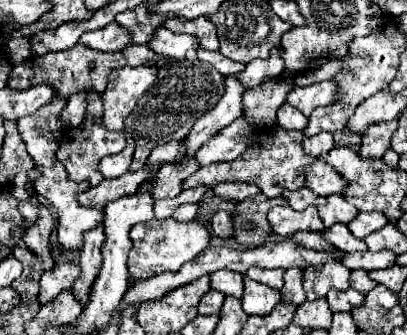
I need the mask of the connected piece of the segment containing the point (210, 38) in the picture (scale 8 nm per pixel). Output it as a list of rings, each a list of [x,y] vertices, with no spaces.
[[[167,18],[163,20],[163,26],[171,32],[179,32],[179,34],[193,34],[199,42],[199,48],[203,50],[217,50],[219,42],[217,42],[217,32],[215,32],[215,24],[211,24],[209,18],[195,18],[195,20],[179,20],[179,18]]]

